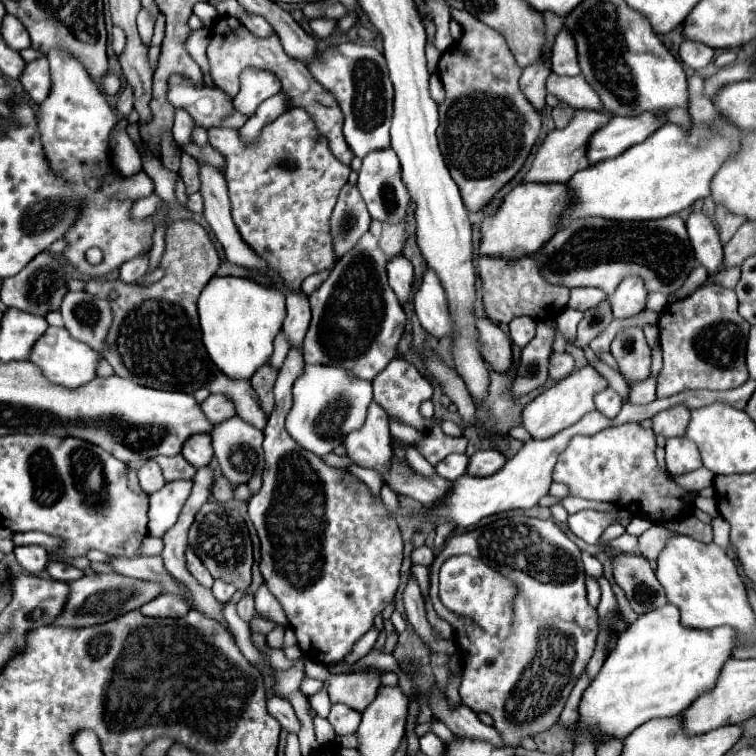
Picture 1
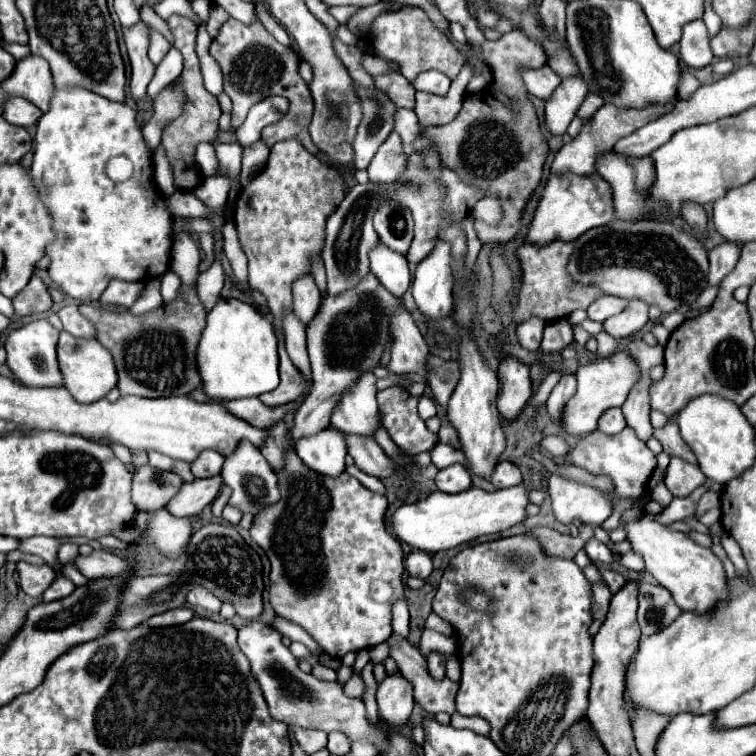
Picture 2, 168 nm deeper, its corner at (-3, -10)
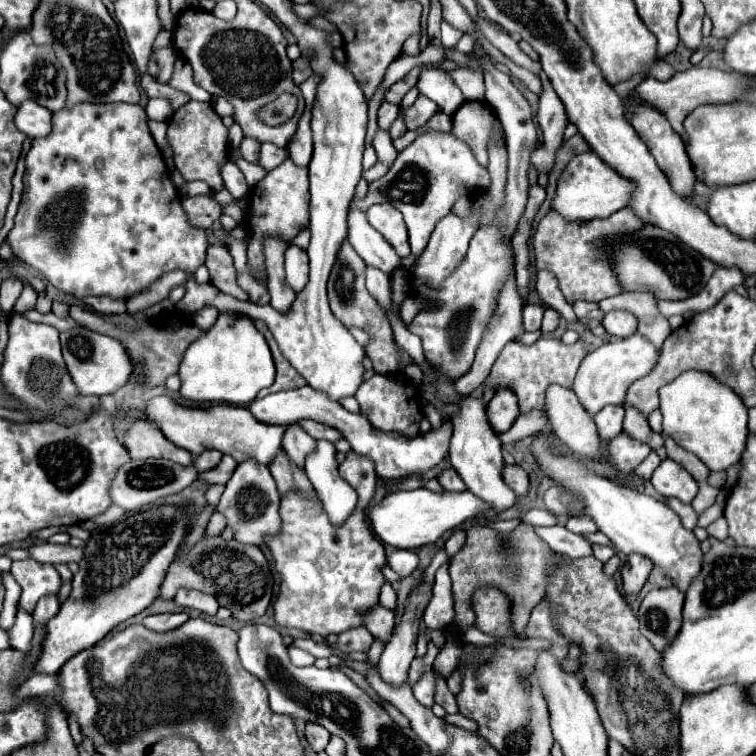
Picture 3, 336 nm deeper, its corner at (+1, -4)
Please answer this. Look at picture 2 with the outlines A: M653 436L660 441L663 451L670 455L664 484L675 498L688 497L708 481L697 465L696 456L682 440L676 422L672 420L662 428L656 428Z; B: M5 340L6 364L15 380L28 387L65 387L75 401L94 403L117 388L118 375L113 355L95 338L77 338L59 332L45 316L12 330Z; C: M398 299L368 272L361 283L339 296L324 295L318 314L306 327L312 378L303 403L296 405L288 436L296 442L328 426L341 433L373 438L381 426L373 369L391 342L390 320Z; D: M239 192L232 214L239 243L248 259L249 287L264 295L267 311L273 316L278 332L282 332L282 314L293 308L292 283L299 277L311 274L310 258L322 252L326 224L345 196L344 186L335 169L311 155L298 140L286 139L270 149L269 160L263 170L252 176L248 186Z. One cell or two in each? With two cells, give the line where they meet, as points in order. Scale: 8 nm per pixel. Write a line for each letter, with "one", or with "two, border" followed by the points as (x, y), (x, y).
A: two, border (670, 458), (677, 456), (696, 464)
B: two, border (61, 332), (56, 344), (56, 358), (62, 375), (63, 386)
C: two, border (371, 372), (365, 371), (334, 405), (329, 419), (331, 425)
D: one

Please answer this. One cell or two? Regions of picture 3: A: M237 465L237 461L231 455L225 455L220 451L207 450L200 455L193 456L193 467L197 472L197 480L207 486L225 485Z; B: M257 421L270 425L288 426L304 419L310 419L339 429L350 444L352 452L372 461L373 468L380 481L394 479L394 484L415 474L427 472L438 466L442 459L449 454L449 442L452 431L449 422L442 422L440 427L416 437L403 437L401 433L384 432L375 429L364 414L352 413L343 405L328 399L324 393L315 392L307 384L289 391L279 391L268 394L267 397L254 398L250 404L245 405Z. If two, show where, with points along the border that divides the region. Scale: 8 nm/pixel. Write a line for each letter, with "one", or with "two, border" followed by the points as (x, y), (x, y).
A: two, border (223, 454), (214, 466), (197, 473)
B: one

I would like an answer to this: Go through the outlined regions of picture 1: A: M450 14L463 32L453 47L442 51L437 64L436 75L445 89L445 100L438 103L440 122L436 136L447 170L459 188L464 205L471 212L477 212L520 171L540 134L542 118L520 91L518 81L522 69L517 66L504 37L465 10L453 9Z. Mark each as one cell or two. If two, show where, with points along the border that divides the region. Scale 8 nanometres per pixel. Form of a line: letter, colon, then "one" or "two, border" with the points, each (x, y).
A: one

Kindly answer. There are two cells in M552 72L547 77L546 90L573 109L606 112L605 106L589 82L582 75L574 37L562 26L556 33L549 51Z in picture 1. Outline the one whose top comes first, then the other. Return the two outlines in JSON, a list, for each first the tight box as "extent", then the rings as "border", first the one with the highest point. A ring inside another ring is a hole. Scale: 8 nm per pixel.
[{"extent":[549,26,582,77],"border":[[[566,26],[556,33],[552,50],[549,51],[549,64],[556,75],[573,77],[582,74],[574,37],[566,30]]]},{"extent":[546,72,606,112],"border":[[[551,72],[547,77],[546,90],[573,109],[606,112],[598,93],[592,89],[582,74],[571,77]]]}]

